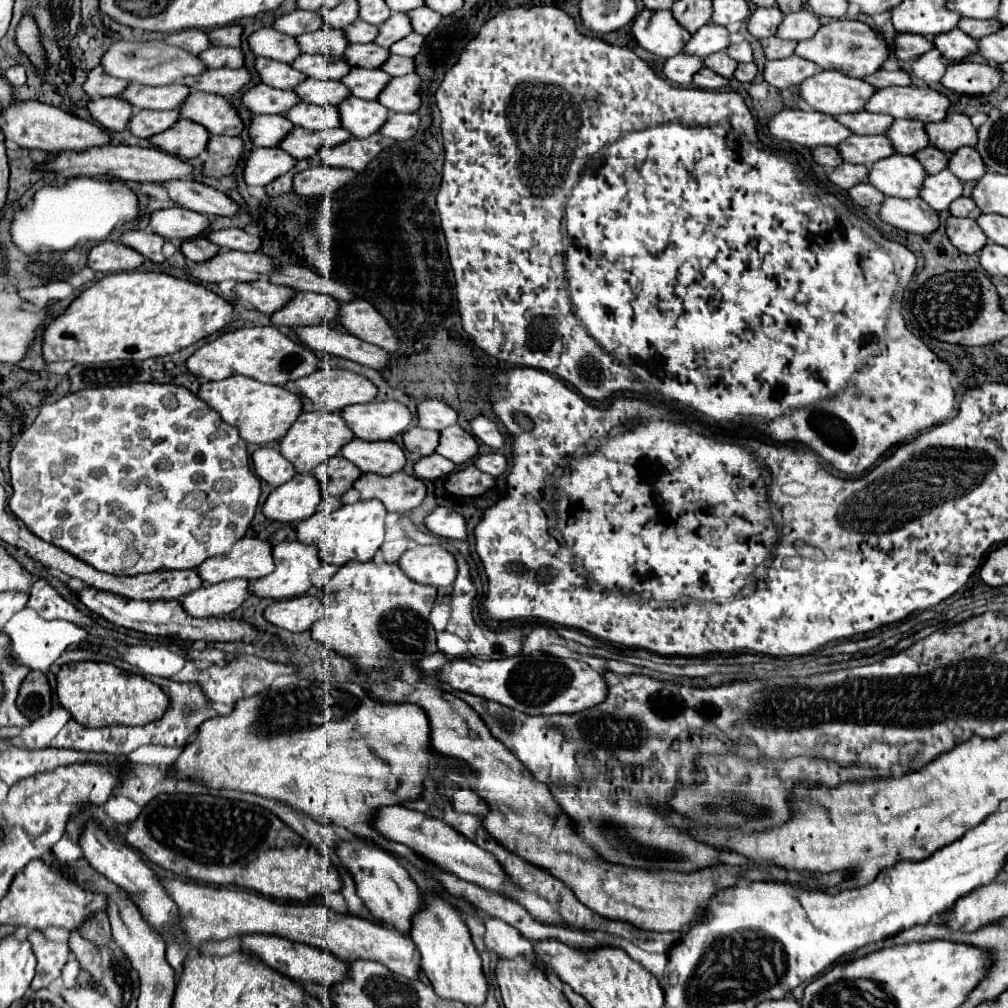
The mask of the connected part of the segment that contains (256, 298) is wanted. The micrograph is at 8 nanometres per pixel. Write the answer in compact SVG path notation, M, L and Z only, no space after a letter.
M255 280L255 282L245 282L235 286L235 294L241 300L251 302L259 312L263 314L273 314L287 306L295 298L295 290L289 286L277 286L271 284L269 280Z

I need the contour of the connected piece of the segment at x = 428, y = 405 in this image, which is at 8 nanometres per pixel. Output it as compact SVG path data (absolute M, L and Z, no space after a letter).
M435 398L423 400L417 406L417 416L419 416L419 426L429 430L443 430L443 428L455 426L459 418L459 414L451 406Z

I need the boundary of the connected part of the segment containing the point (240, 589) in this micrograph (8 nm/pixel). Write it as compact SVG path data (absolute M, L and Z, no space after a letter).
M229 580L219 582L217 586L201 586L195 592L189 592L181 598L183 608L187 614L193 614L197 618L209 618L209 616L227 616L233 610L237 610L249 594L245 594L245 586L249 582L245 580Z

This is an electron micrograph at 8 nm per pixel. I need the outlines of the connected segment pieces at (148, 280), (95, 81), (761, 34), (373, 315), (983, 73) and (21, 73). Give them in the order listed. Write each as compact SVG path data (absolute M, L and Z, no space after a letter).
M163 272L107 274L45 326L43 358L47 362L75 360L77 364L91 364L173 354L219 332L231 320L233 310L231 302L193 280Z
M101 66L93 68L87 74L87 82L83 84L83 90L91 98L101 98L101 96L119 96L125 90L127 82L121 78L113 78L101 70Z
M777 6L773 8L757 8L751 16L749 16L749 32L757 38L767 38L773 36L777 32L777 26L783 22L785 14L781 14L781 10L777 10Z
M355 298L347 304L341 304L339 320L337 320L349 334L381 346L389 352L397 352L397 346L401 346L393 326L389 326L389 320L379 314L379 310L361 298Z
M979 62L951 64L947 66L945 76L941 78L941 84L945 88L969 96L991 94L1001 86L1001 82L1003 82L1003 70L999 66Z
M13 66L13 68L9 68L5 76L7 76L7 80L11 82L11 86L15 86L15 88L23 86L25 80L27 80L27 76L25 76L25 68L23 68L23 66Z

